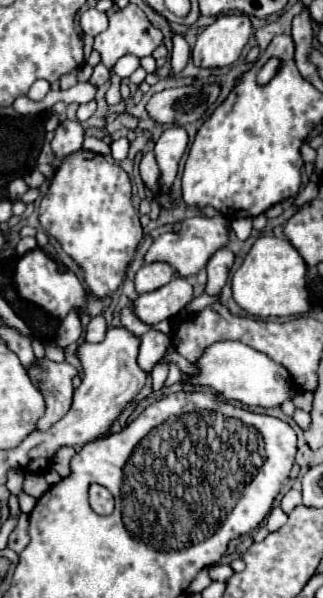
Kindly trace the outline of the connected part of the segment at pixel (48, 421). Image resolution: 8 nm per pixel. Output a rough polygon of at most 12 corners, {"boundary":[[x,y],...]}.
{"boundary":[[36,360],[28,372],[46,398],[36,430],[48,430],[72,406],[68,362]]}

